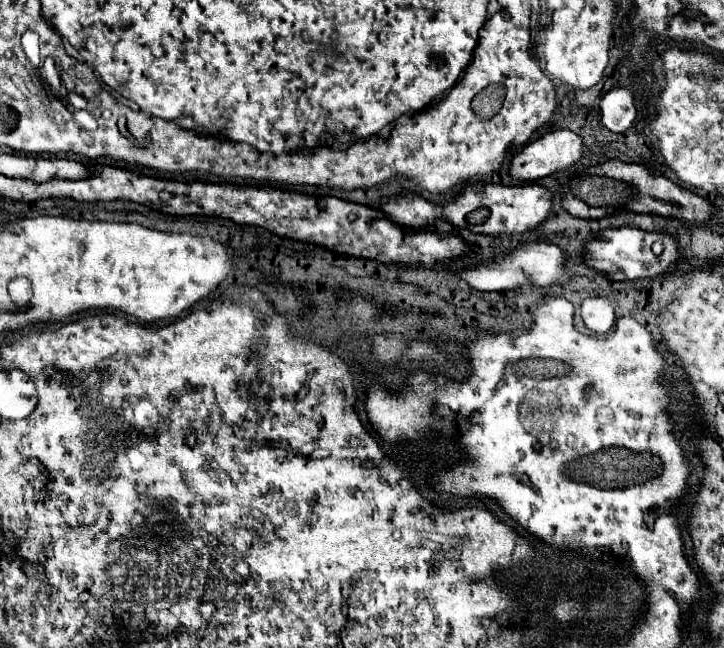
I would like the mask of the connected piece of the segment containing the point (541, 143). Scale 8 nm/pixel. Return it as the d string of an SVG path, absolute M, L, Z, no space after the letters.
M555 130L525 146L511 160L511 176L519 180L537 180L575 166L583 160L583 138L571 130Z

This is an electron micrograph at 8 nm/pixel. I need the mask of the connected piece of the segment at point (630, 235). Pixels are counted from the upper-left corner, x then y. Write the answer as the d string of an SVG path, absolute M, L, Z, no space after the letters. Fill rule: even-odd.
M609 228L601 232L601 236L595 236L589 240L589 248L585 250L585 262L607 274L611 280L641 280L641 278L657 278L661 274L667 274L671 266L675 266L679 260L679 246L677 240L669 234L659 232L645 232L639 228ZM655 240L661 240L665 244L665 250L661 256L655 256L651 252L651 244Z

